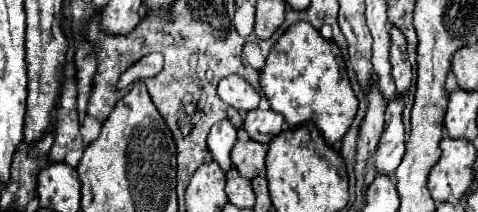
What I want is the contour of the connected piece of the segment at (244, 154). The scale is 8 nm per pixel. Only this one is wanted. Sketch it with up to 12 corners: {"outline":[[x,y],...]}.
{"outline":[[237,142],[231,162],[247,180],[265,172],[265,146]]}

